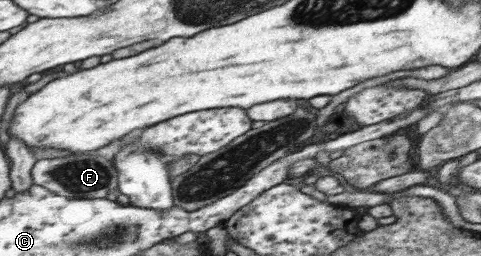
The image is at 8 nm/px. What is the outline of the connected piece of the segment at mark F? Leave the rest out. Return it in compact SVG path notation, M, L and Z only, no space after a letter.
M74 154L60 159L39 159L32 168L32 181L67 199L99 199L118 191L118 170L112 161L90 154Z

